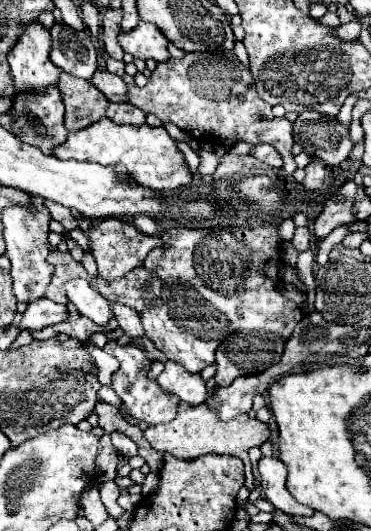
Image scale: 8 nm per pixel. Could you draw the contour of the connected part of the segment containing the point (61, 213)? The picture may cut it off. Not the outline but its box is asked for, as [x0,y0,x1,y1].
[44,199,78,231]

